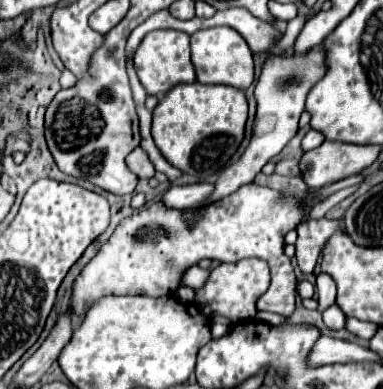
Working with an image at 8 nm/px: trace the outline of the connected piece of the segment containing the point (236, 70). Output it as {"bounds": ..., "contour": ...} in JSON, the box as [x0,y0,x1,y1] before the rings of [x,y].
{"bounds":[191,27,255,91],"contour":[[[211,27],[201,29],[191,35],[191,59],[195,65],[199,83],[221,83],[245,91],[255,79],[253,53],[247,47],[245,39],[229,27]]]}

